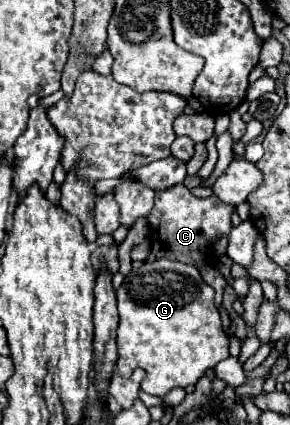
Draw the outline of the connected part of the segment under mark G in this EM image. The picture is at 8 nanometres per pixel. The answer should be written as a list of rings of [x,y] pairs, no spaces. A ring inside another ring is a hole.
[[[160,258],[160,260],[154,260],[150,264],[142,264],[140,268],[132,270],[130,274],[124,276],[124,282],[122,286],[118,288],[116,292],[118,296],[118,314],[120,314],[120,326],[118,326],[118,362],[116,362],[116,372],[118,374],[124,374],[124,378],[128,374],[132,374],[132,370],[136,368],[144,368],[146,370],[146,378],[142,382],[142,390],[148,392],[148,394],[154,394],[154,396],[164,396],[168,394],[172,388],[176,386],[190,386],[190,384],[196,384],[198,378],[202,378],[202,374],[208,370],[208,368],[214,368],[220,360],[228,358],[230,352],[228,352],[228,338],[224,334],[224,328],[222,328],[222,320],[220,320],[220,312],[216,310],[214,306],[214,290],[212,286],[208,286],[200,272],[194,268],[194,266],[188,266],[188,264],[182,264],[182,262],[174,262],[174,260],[166,260],[166,258]]]

